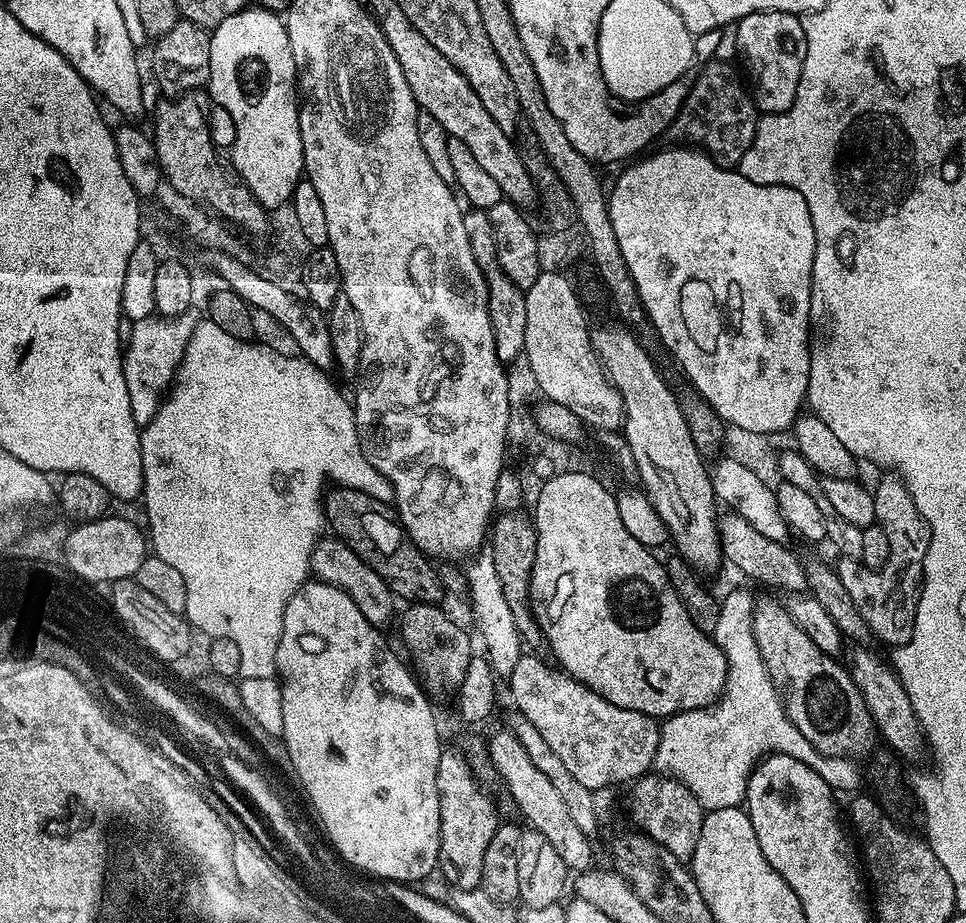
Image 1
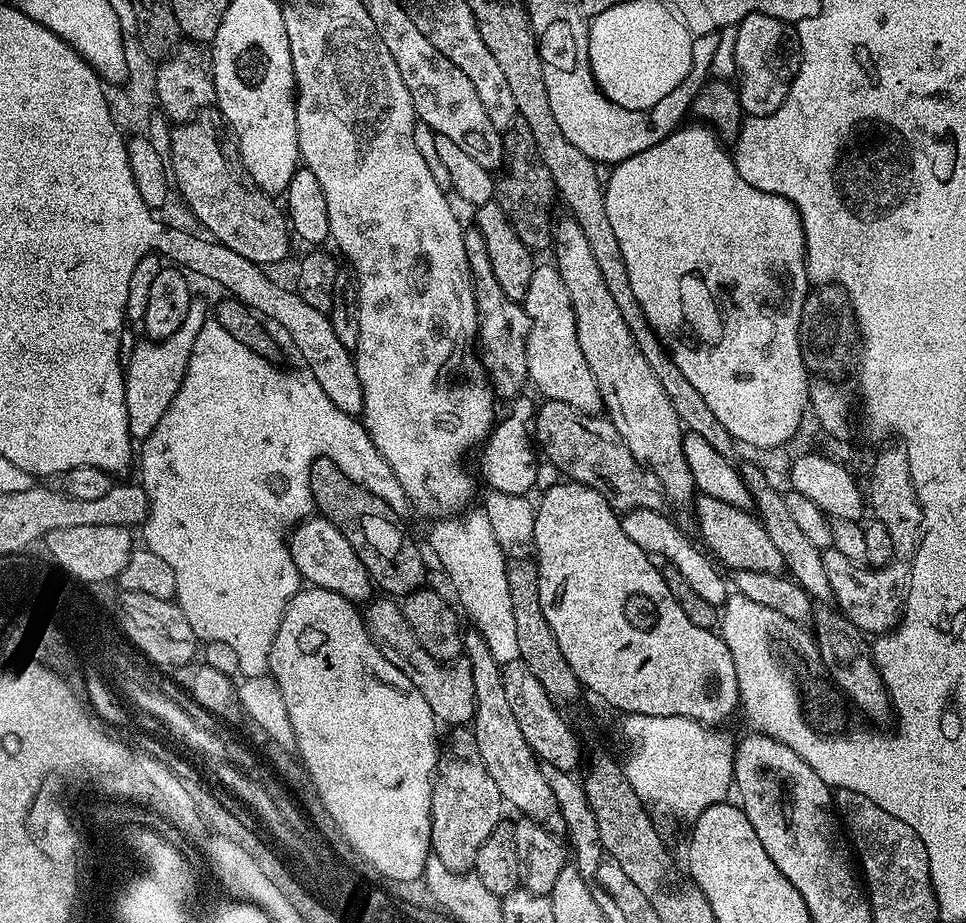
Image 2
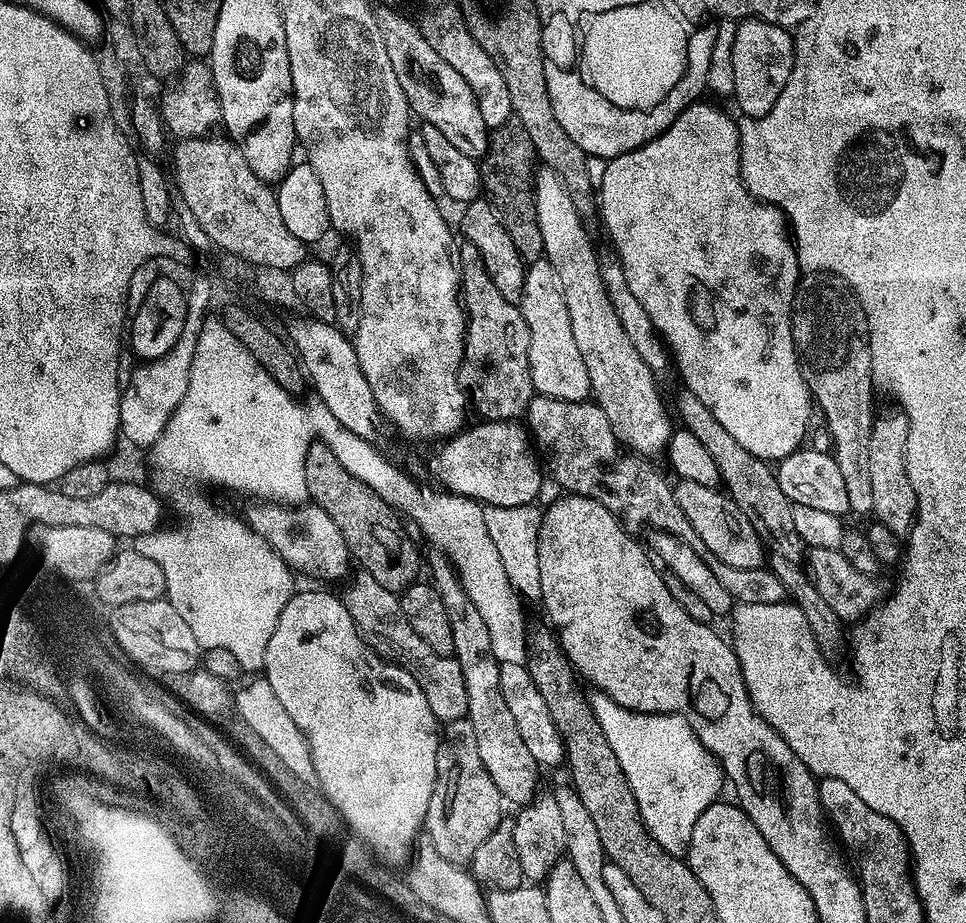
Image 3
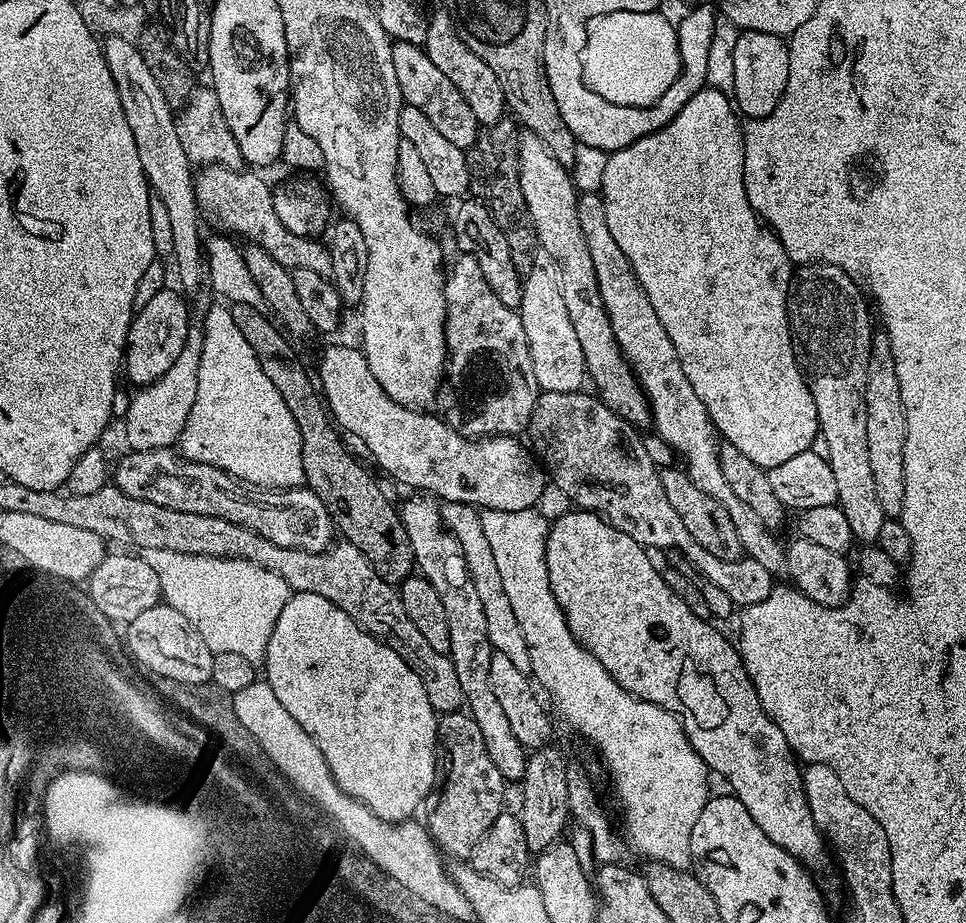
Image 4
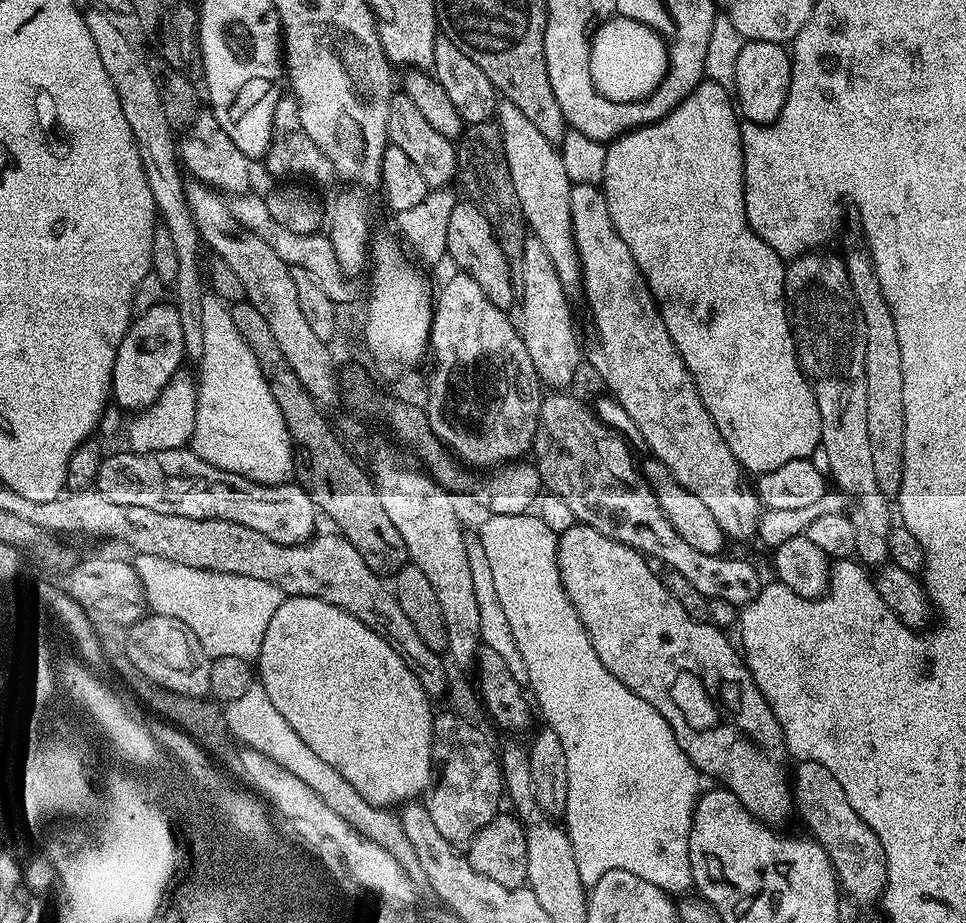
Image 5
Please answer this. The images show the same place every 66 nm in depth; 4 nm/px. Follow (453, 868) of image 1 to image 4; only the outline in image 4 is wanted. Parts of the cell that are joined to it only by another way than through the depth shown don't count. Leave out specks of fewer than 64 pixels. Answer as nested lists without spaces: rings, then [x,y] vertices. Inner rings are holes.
[[[467,711],[446,712],[438,720],[438,748],[442,753],[443,773],[442,783],[439,785],[440,797],[432,808],[432,813],[426,819],[426,827],[432,834],[437,848],[441,853],[452,856],[471,857],[474,846],[490,830],[490,826],[500,817],[504,804],[504,787],[506,781],[498,766],[494,766],[494,758],[486,750],[486,742],[482,738],[482,730],[478,730],[478,722]]]

